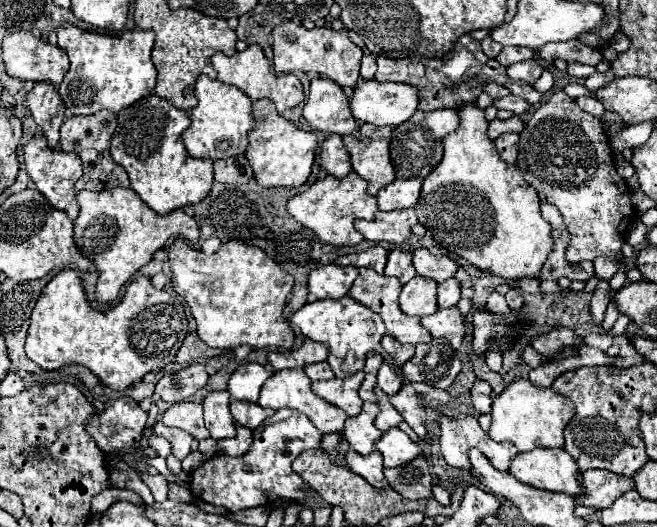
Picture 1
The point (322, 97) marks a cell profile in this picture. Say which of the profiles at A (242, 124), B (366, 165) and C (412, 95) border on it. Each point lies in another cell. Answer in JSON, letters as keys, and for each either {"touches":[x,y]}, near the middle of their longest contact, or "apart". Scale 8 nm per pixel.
{"A":"apart","B":{"touches":[353,133]},"C":{"touches":[352,113]}}

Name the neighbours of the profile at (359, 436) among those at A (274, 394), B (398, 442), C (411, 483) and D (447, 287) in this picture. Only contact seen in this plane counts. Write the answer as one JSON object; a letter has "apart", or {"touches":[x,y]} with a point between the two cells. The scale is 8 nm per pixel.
{"A":{"touches":[344,424]},"B":{"touches":[378,440]},"C":"apart","D":"apart"}

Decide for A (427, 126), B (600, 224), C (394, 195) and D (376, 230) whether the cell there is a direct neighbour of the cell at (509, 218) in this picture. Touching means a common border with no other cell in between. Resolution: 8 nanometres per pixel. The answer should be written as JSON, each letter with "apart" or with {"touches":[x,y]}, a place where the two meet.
{"A":{"touches":[443,145]},"B":{"touches":[528,182]},"C":{"touches":[419,195]},"D":{"touches":[415,214]}}

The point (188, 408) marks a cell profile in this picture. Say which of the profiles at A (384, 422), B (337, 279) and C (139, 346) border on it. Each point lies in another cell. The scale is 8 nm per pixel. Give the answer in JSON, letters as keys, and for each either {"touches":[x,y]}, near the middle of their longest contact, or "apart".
{"A":"apart","B":"apart","C":"apart"}

